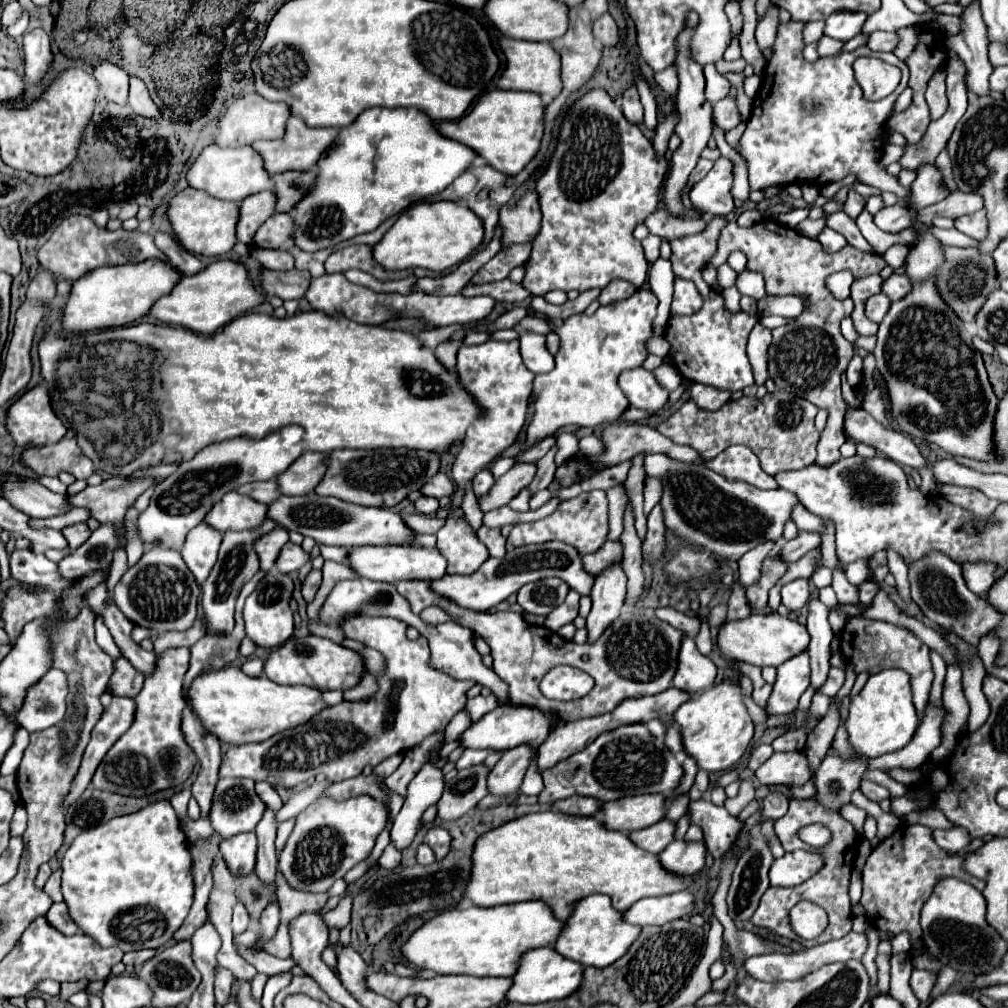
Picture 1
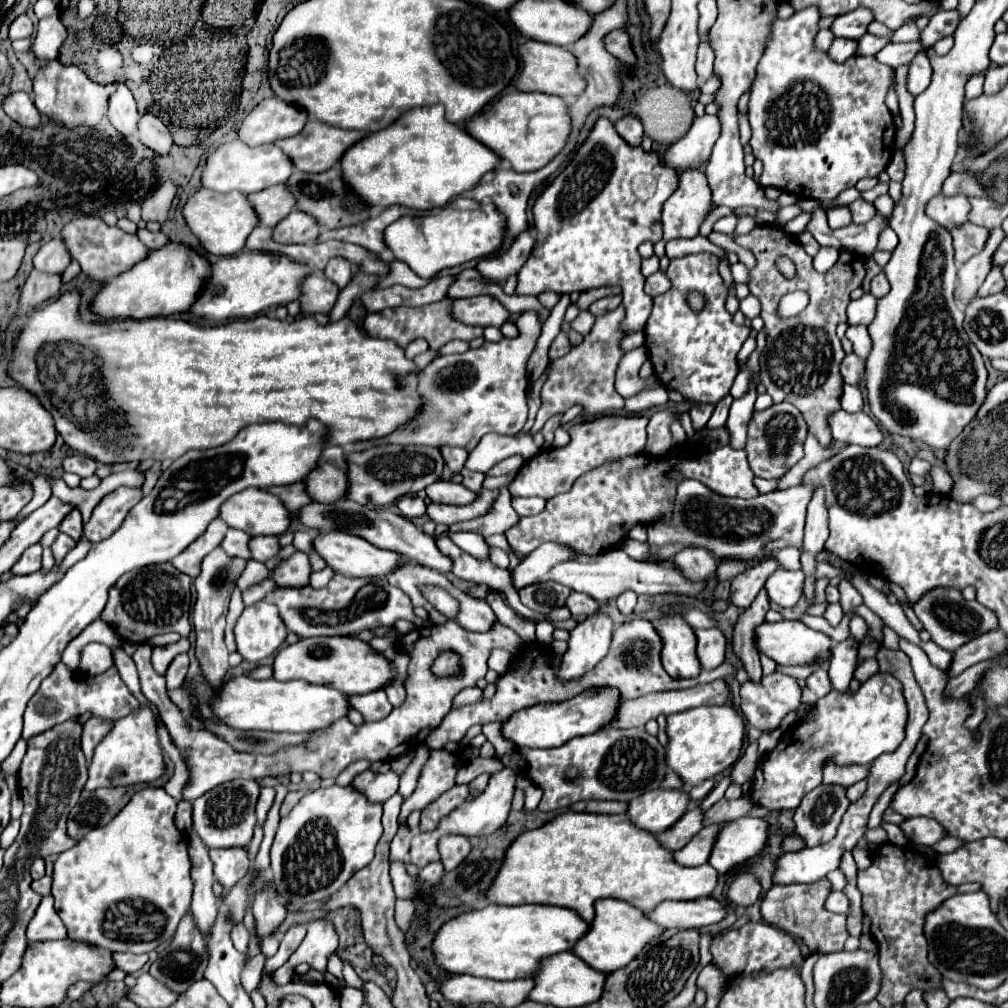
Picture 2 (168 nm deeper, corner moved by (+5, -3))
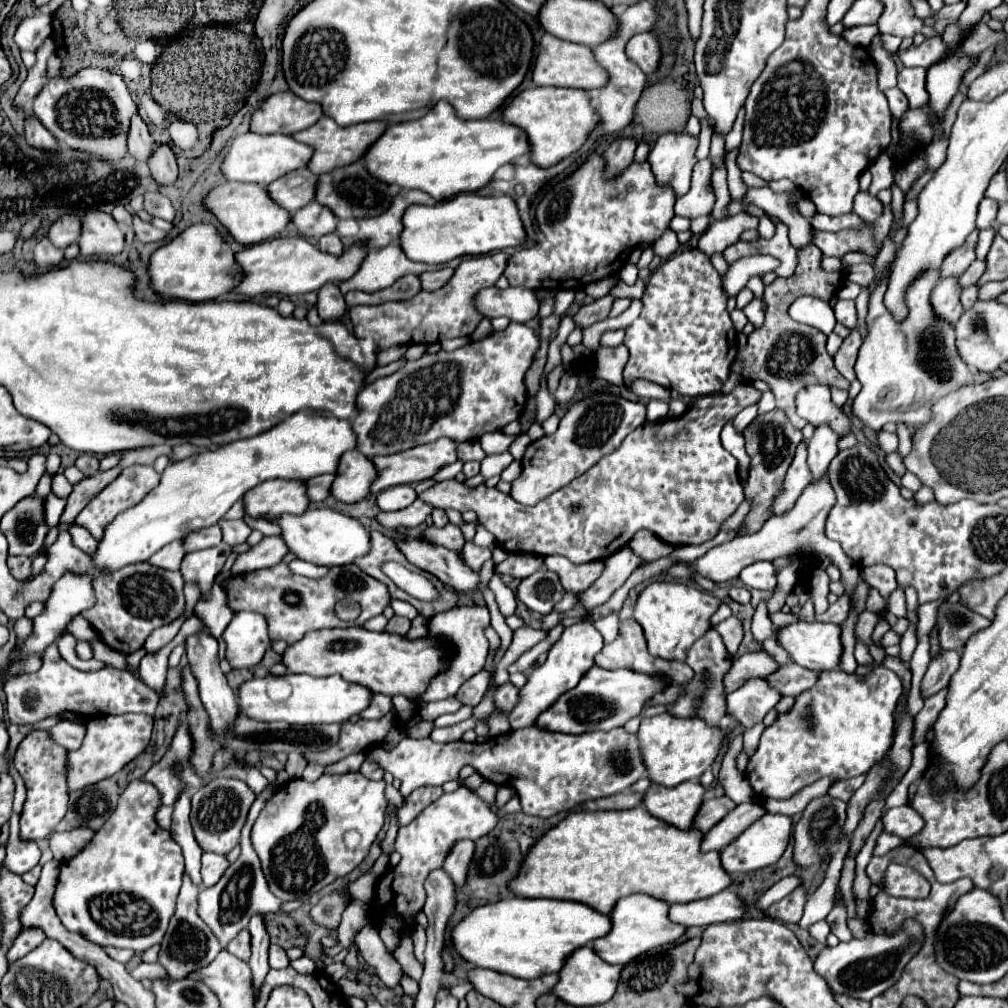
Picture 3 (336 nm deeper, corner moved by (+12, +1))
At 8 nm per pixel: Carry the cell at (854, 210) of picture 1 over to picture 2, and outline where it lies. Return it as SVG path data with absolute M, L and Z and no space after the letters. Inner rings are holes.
M856 199L854 203L848 205L852 213L852 223L866 223L876 215L876 209L872 203L866 203L864 199Z

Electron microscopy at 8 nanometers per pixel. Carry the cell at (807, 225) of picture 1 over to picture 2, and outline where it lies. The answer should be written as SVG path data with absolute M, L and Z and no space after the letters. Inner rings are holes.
M836 207L836 209L828 209L828 225L830 229L838 229L838 227L846 227L852 223L852 215L848 211L848 207Z

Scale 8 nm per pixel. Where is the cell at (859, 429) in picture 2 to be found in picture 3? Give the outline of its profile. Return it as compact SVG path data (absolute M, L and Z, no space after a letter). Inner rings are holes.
M807 385L797 393L797 415L801 415L807 423L831 423L839 435L851 433L849 417L831 401L831 393L827 385Z

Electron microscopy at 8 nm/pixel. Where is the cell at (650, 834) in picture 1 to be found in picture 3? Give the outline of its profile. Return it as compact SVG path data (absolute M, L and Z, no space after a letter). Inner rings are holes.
M727 795L715 797L715 799L707 799L707 801L703 801L703 807L699 809L693 827L699 829L699 831L703 831L703 833L707 833L713 825L717 825L735 807L737 805Z

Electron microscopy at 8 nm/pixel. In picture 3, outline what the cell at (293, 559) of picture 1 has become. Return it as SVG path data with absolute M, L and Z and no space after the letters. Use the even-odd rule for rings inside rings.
M219 519L217 523L223 531L223 541L229 545L237 545L237 543L245 543L245 539L251 533L251 527L245 525L243 519L239 521L231 521L231 519Z

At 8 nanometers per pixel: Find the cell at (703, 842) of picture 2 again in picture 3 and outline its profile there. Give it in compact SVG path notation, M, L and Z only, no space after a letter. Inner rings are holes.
M741 803L727 815L727 819L721 819L719 825L715 825L709 833L705 833L705 839L701 843L703 851L721 851L729 843L733 843L747 827L751 827L757 819L765 815L765 807L759 803Z

